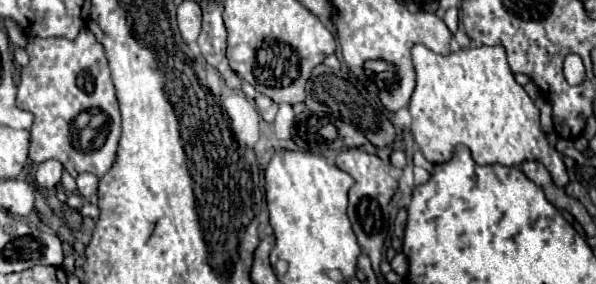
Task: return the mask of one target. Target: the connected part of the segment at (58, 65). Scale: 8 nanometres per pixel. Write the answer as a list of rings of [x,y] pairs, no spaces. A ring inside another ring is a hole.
[[[82,30],[76,40],[68,42],[66,38],[30,38],[26,52],[30,56],[30,64],[20,70],[22,82],[18,88],[16,104],[18,108],[30,110],[36,118],[32,124],[30,136],[30,160],[40,164],[48,158],[56,158],[60,162],[76,162],[76,174],[92,172],[98,178],[104,176],[116,156],[118,140],[120,140],[120,110],[114,94],[114,84],[110,78],[108,60],[104,56],[104,48],[96,42],[90,30]],[[80,72],[90,72],[94,76],[94,94],[86,94],[76,86],[76,76]],[[88,108],[100,108],[108,114],[108,136],[100,150],[82,152],[72,146],[70,122]]]

